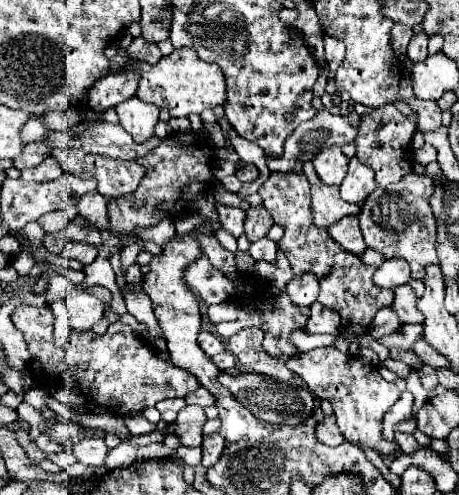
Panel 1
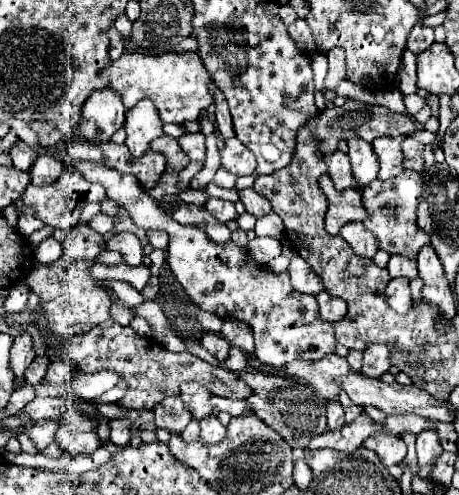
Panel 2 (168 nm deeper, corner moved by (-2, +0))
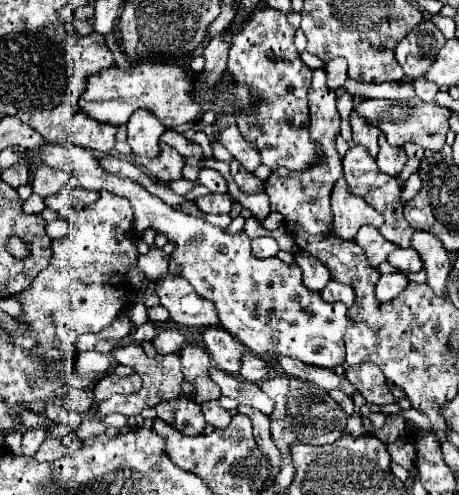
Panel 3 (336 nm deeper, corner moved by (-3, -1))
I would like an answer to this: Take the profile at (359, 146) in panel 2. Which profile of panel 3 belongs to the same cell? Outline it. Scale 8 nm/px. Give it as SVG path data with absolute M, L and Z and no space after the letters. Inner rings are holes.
M357 113L351 115L351 129L353 129L353 141L357 145L363 145L367 149L367 153L375 159L379 153L379 145L377 145L377 137L379 137L379 129L367 125L367 121L363 117L359 117Z

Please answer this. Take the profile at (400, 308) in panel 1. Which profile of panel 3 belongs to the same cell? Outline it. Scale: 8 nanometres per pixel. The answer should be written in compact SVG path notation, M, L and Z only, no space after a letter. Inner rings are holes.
M399 271L395 273L389 273L389 275L381 275L381 279L377 281L377 289L375 289L375 295L379 297L379 301L391 301L395 299L405 287L409 285L407 277Z

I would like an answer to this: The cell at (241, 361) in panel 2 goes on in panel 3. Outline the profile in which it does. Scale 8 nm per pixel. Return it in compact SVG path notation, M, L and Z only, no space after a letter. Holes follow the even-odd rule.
M249 351L243 355L243 359L241 359L241 371L239 371L239 375L243 379L249 379L249 381L257 383L257 381L265 379L267 373L269 373L269 363L265 359L255 357Z

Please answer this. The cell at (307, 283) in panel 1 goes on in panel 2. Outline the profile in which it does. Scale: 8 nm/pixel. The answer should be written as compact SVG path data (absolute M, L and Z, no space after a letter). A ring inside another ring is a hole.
M298 254L292 258L292 262L288 266L288 274L290 274L294 290L298 290L302 294L318 294L320 290L324 290L322 280L318 278L318 274Z

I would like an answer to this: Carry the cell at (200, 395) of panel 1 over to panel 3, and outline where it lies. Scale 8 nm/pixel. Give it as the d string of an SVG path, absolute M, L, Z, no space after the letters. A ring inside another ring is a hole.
M239 405L237 411L251 419L253 435L255 435L261 451L267 455L267 461L273 463L271 465L273 467L273 475L277 475L279 467L281 467L281 455L279 455L279 451L277 451L277 447L275 447L275 443L271 439L271 433L269 433L269 417L265 413L261 413L261 411L255 411L255 409L243 407L243 405Z

